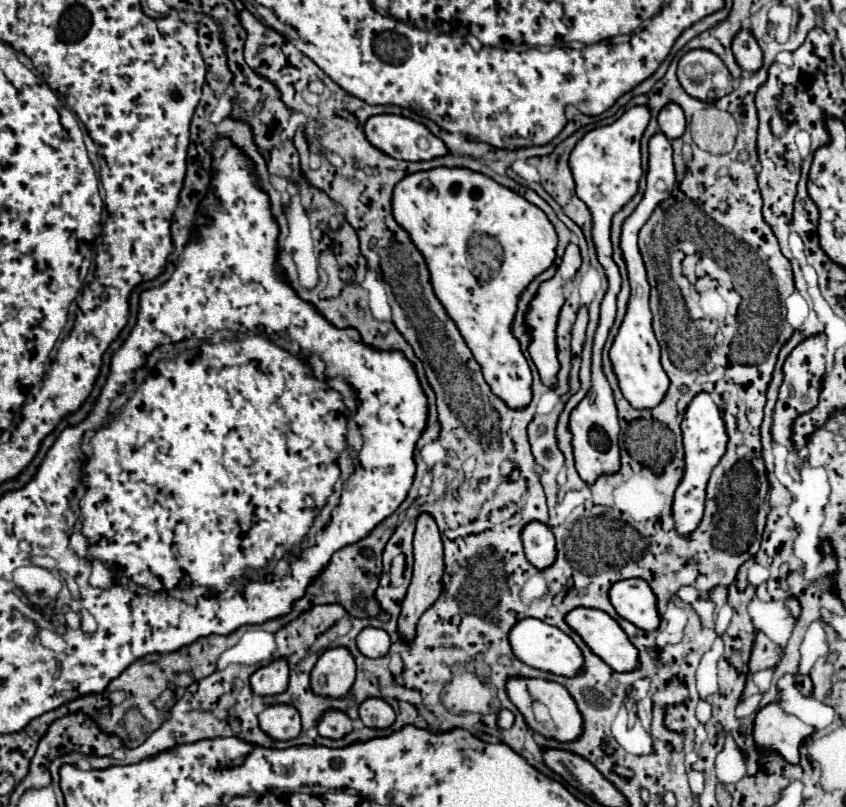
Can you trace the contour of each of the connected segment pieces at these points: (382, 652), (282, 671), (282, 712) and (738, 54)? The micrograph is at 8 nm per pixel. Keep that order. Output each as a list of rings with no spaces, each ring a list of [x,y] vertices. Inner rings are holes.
[[[364,628],[356,638],[358,650],[368,658],[382,658],[388,654],[390,636],[380,628]]]
[[[274,660],[262,666],[250,676],[250,686],[258,696],[282,694],[288,688],[288,664],[284,664],[284,660]]]
[[[268,706],[258,718],[260,728],[274,740],[292,740],[302,734],[300,714],[292,706]]]
[[[748,30],[738,32],[736,40],[732,42],[732,50],[734,50],[734,58],[742,70],[754,74],[756,70],[762,68],[762,50]]]

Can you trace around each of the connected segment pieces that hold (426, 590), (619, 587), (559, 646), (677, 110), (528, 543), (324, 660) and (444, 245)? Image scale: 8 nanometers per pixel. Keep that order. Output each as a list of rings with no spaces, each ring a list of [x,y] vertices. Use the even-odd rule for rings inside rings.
[[[420,514],[418,524],[416,524],[416,534],[414,534],[414,576],[408,588],[408,594],[402,602],[402,612],[398,618],[398,632],[404,642],[412,642],[416,636],[416,624],[420,616],[438,600],[438,596],[444,590],[442,584],[442,574],[444,574],[444,554],[442,554],[442,538],[436,528],[436,522],[428,514]]]
[[[632,578],[616,582],[610,590],[610,600],[616,612],[628,622],[648,632],[658,630],[660,614],[656,606],[656,596],[644,580]]]
[[[536,618],[520,620],[520,624],[516,624],[516,628],[512,628],[510,632],[510,644],[516,658],[532,668],[538,668],[556,676],[566,676],[566,678],[578,676],[584,670],[584,656],[582,656],[582,650],[576,646],[576,642],[556,626],[550,626],[542,620],[536,620]]]
[[[668,104],[660,110],[658,114],[658,124],[660,124],[660,130],[664,132],[664,136],[668,140],[676,140],[684,134],[686,130],[686,118],[684,118],[684,112],[678,104]]]
[[[530,522],[522,532],[522,540],[524,540],[526,558],[532,566],[536,566],[538,570],[546,570],[554,564],[556,540],[548,526],[540,522]]]
[[[328,648],[316,662],[310,688],[316,696],[346,698],[356,678],[356,664],[346,648]]]
[[[434,168],[428,172],[416,172],[416,174],[406,176],[394,188],[392,208],[394,208],[396,222],[404,230],[408,230],[408,234],[412,236],[412,242],[424,254],[430,276],[432,276],[434,292],[436,292],[438,300],[444,304],[444,308],[448,310],[448,314],[452,316],[452,320],[456,322],[456,326],[458,326],[462,338],[466,340],[468,348],[472,350],[476,362],[482,366],[484,380],[488,382],[492,392],[500,400],[504,400],[504,404],[508,408],[514,408],[514,410],[526,408],[532,400],[532,372],[530,372],[528,360],[524,358],[524,354],[520,350],[520,342],[512,332],[512,322],[514,322],[516,310],[518,310],[520,294],[528,288],[528,284],[538,274],[548,270],[556,258],[558,236],[556,236],[554,226],[546,218],[546,214],[538,206],[534,206],[528,200],[524,200],[522,196],[518,196],[516,192],[508,190],[506,186],[494,182],[492,178],[488,178],[480,172],[472,172],[466,168]],[[424,178],[428,178],[434,184],[434,188],[422,188],[420,182]],[[474,232],[484,232],[484,234],[494,236],[500,242],[500,246],[504,248],[502,268],[492,280],[488,280],[488,284],[480,284],[470,272],[470,264],[466,264],[470,261],[467,243]]]

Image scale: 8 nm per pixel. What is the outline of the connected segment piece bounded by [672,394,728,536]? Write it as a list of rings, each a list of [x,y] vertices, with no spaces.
[[[700,394],[692,400],[688,406],[684,420],[682,420],[682,434],[684,434],[684,452],[686,452],[686,470],[684,470],[684,480],[680,482],[674,504],[672,504],[672,520],[676,526],[676,532],[680,536],[692,534],[702,516],[704,516],[704,500],[706,500],[706,484],[710,478],[712,468],[720,462],[720,458],[726,452],[726,424],[722,420],[720,408],[714,404],[714,400],[708,394]]]

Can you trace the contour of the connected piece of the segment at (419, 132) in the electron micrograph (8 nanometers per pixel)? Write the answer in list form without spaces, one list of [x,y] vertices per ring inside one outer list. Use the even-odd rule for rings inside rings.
[[[394,114],[372,116],[368,120],[368,124],[364,126],[364,132],[366,132],[372,146],[380,148],[384,154],[388,154],[392,158],[398,158],[398,160],[420,162],[420,160],[432,160],[432,158],[448,154],[446,144],[440,138],[436,138],[424,124],[414,122],[410,118],[404,118],[404,116],[394,116]]]

